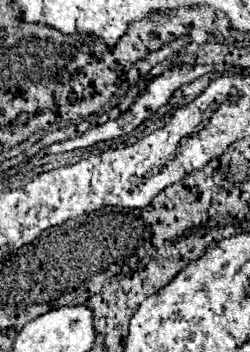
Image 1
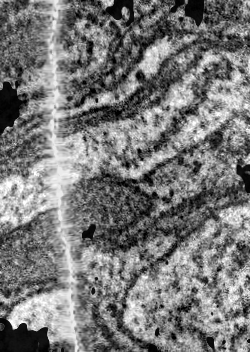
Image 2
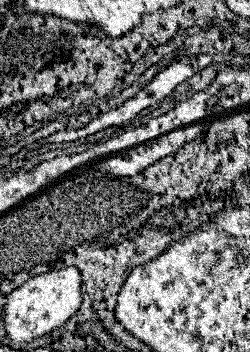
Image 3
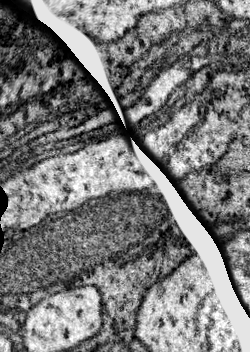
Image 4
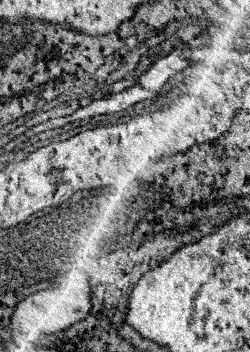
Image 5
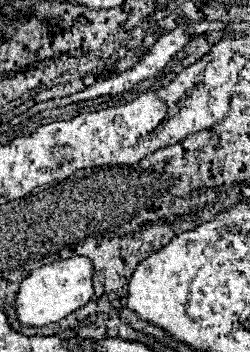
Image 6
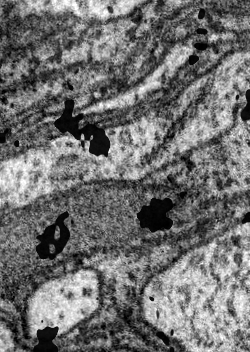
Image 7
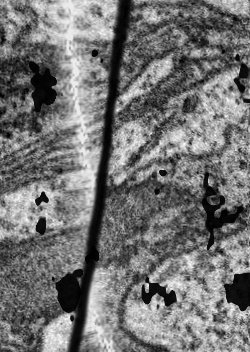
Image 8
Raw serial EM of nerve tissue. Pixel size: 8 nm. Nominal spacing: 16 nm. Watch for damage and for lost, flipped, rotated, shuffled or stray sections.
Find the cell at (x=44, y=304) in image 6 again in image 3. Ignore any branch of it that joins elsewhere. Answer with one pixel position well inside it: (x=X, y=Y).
(x=46, y=301)

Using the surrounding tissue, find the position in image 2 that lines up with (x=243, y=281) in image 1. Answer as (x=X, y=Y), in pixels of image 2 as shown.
(x=234, y=250)

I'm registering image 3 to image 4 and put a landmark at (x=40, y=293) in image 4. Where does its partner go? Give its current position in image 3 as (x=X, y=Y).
(x=23, y=276)

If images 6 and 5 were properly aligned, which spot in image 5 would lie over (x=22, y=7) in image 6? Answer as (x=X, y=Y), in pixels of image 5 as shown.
(x=17, y=35)

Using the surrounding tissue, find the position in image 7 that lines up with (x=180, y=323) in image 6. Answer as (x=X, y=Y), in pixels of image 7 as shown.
(x=188, y=338)

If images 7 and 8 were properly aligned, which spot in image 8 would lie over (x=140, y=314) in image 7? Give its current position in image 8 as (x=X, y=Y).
(x=118, y=324)

